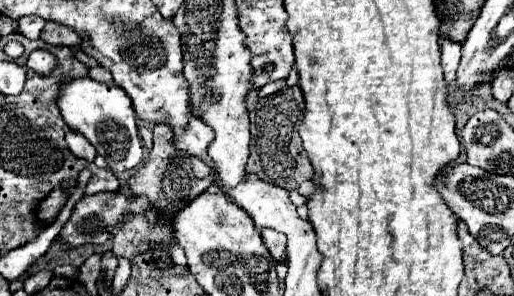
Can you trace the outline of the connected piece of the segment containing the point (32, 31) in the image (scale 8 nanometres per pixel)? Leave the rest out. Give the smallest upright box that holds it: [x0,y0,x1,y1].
[19,17,45,39]

